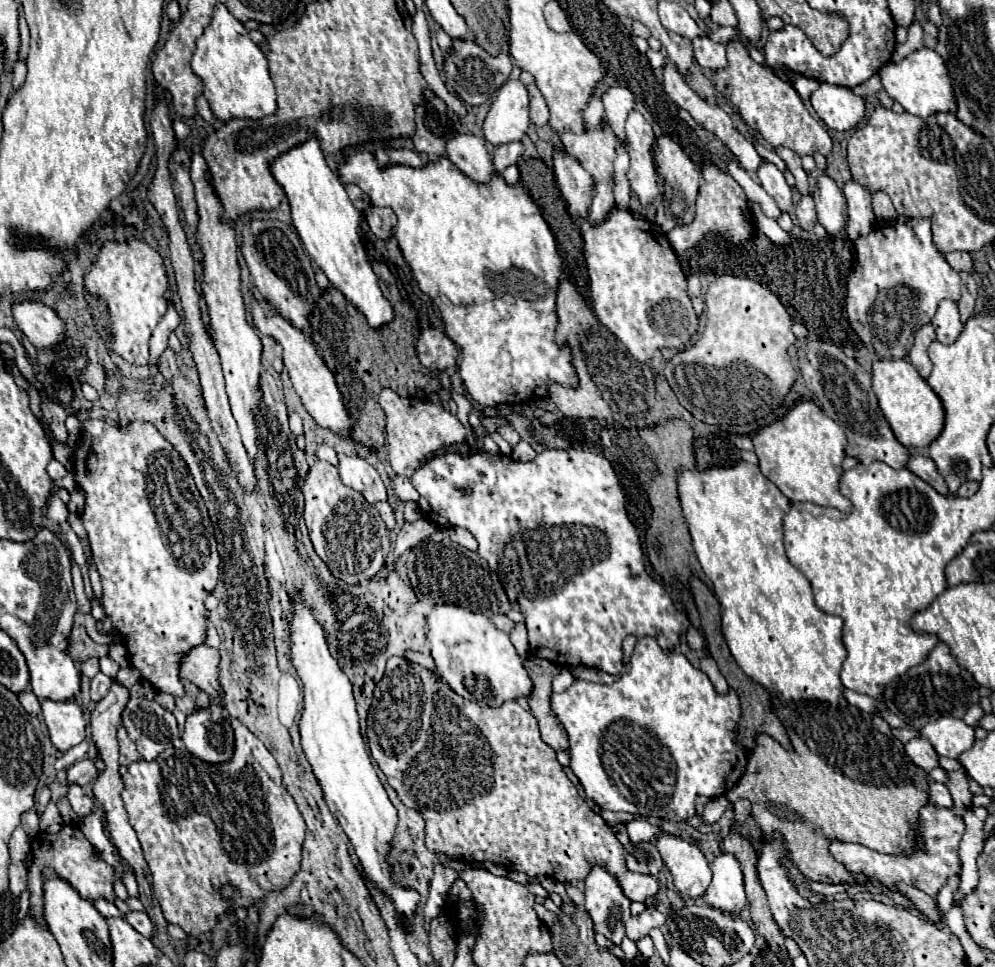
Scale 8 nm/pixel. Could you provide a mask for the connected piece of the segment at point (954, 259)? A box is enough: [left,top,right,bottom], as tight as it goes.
[946,251,974,273]

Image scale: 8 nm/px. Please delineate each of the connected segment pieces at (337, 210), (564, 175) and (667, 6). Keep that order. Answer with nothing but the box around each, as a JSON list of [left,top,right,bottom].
[[270,137,392,327],[554,147,592,215],[658,1,702,39]]

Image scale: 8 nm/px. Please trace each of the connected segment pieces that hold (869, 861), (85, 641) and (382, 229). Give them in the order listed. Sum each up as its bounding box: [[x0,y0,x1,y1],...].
[[830,771,974,897],[70,627,108,663],[364,207,396,239]]

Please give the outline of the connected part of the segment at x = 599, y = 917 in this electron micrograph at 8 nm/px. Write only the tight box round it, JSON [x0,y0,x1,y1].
[586,865,630,945]

